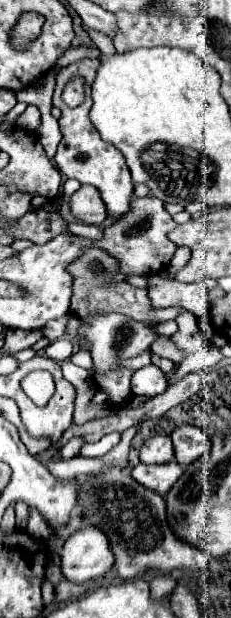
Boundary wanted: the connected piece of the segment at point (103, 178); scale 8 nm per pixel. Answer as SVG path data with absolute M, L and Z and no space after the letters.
M88 59L88 61L78 61L70 67L64 67L58 71L56 75L56 89L54 89L54 107L58 107L62 111L62 117L58 119L60 121L60 129L62 129L62 141L58 145L58 151L56 151L56 167L70 179L78 179L80 183L88 183L88 185L94 185L100 195L102 195L102 201L108 209L108 215L112 217L120 217L122 213L128 211L128 205L130 205L130 199L132 199L132 189L134 189L134 183L130 179L130 171L128 171L128 165L126 165L126 159L124 155L112 147L110 143L106 143L100 133L96 131L96 127L92 125L92 121L88 119L88 111L92 107L92 97L90 97L90 89L86 89L86 103L82 103L80 107L74 107L70 109L68 105L64 105L62 101L62 89L64 85L68 83L70 77L74 75L80 75L86 79L86 83L92 83L92 79L96 77L96 69L100 67L100 61L98 59Z

